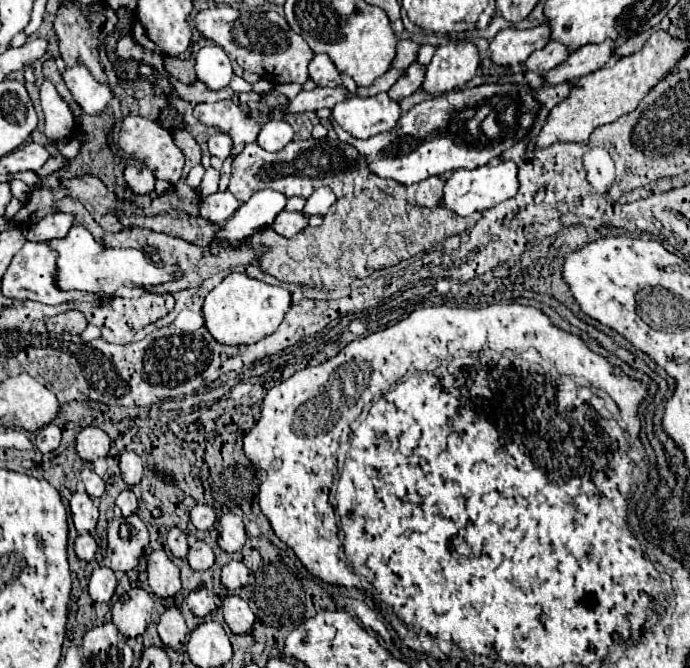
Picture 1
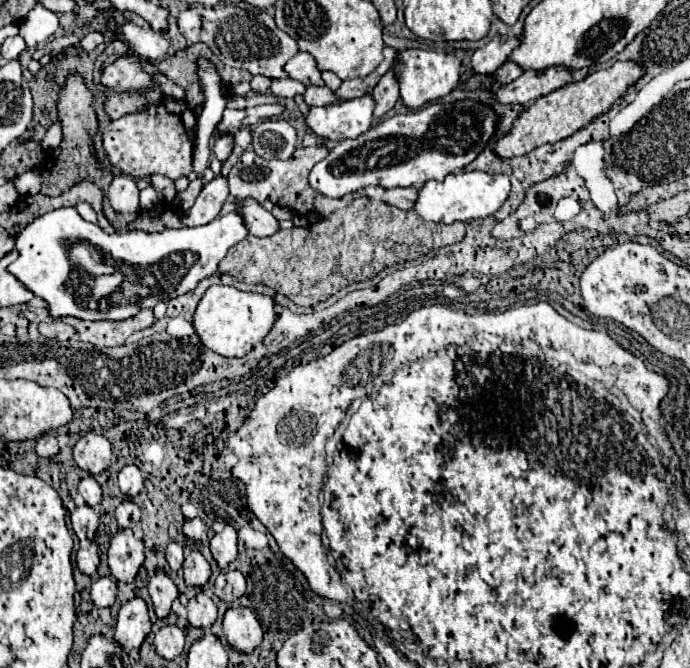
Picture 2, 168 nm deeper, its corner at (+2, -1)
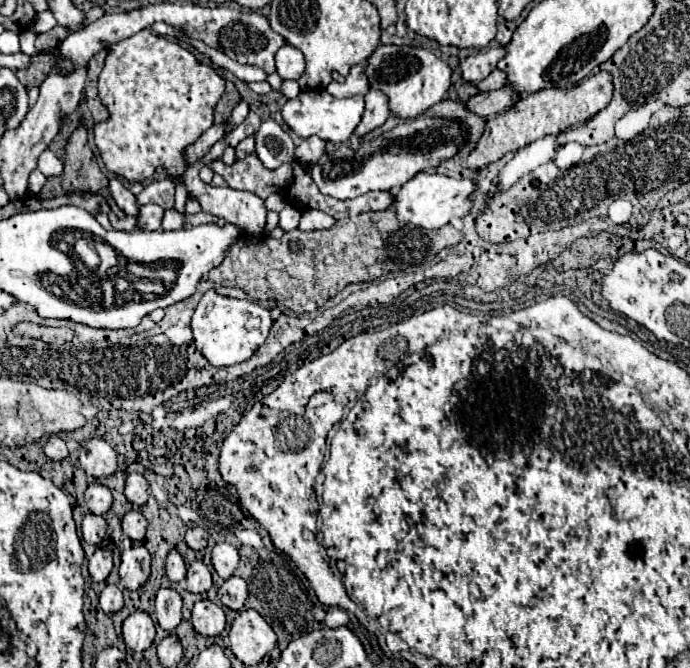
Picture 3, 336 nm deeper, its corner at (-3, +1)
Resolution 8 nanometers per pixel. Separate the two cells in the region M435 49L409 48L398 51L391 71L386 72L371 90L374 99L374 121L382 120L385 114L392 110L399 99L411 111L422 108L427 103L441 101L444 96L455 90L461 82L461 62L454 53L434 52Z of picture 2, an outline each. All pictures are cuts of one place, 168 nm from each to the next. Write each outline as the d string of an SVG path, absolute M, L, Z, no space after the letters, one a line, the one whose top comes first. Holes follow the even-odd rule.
M409 48L398 51L391 71L398 82L400 99L406 108L416 111L427 103L441 101L444 96L455 90L461 82L461 62L454 53L434 52L435 49Z
M392 71L386 72L371 90L374 99L374 121L382 120L385 114L392 110L400 99L400 92L396 76Z

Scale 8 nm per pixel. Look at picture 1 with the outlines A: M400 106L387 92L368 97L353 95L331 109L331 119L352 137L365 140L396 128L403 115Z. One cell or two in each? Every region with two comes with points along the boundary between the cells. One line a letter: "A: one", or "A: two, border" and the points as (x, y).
A: one

